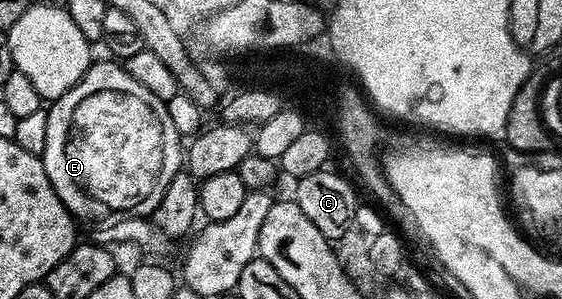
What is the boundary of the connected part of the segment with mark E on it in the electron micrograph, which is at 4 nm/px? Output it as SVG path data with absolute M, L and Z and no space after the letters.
M117 60L94 61L89 71L48 107L47 144L40 160L47 176L70 214L104 219L108 210L117 216L149 216L163 200L167 184L183 166L183 138L175 132L165 102L143 88Z

